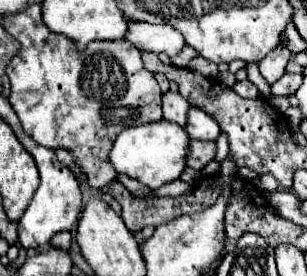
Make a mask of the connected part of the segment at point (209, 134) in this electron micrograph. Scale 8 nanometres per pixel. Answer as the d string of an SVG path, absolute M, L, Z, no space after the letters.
M195 106L189 108L185 130L193 140L217 140L221 134L217 122L213 122L205 110L197 110Z

